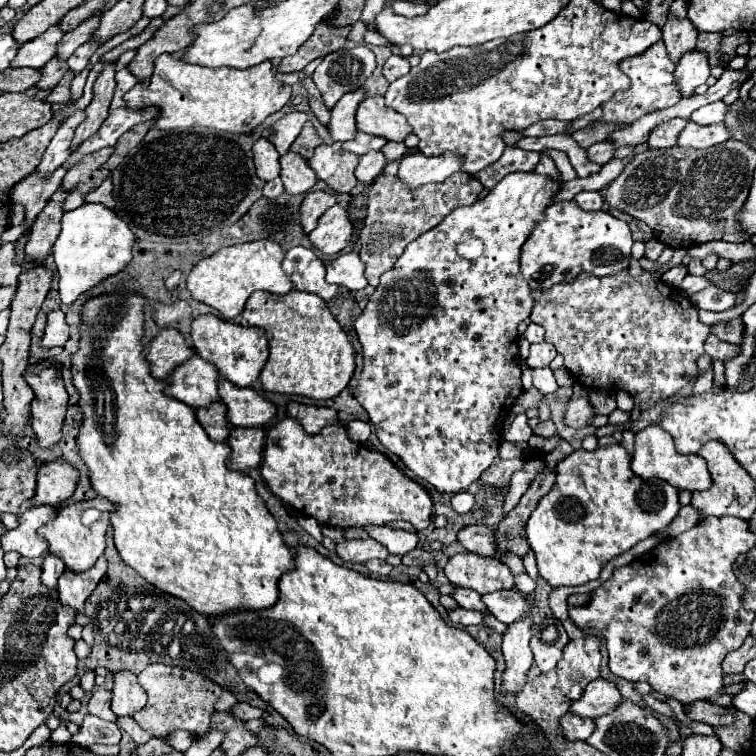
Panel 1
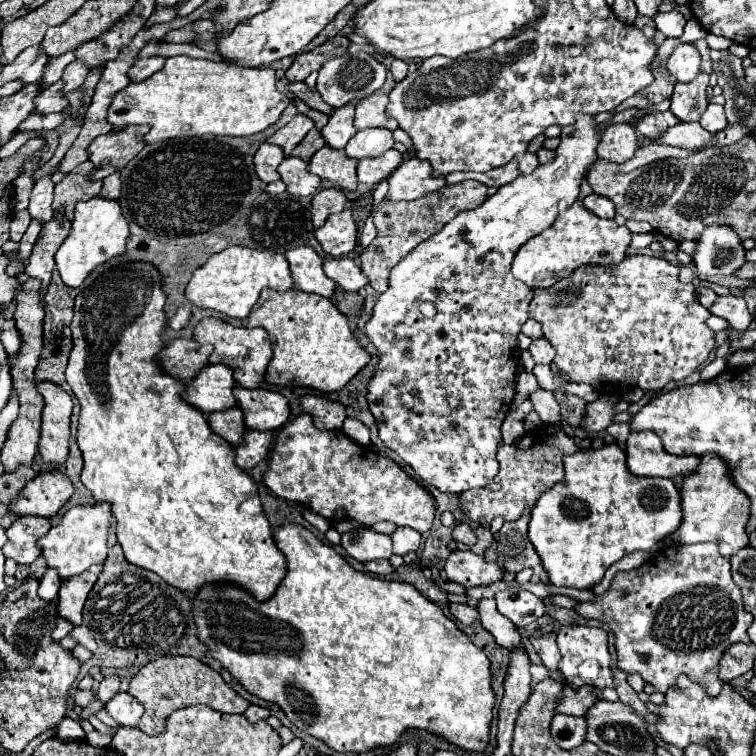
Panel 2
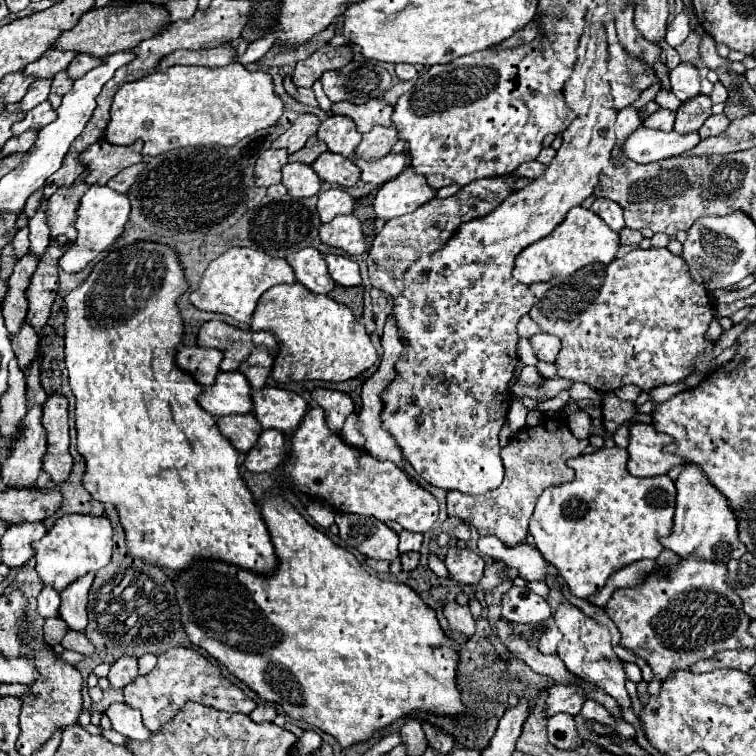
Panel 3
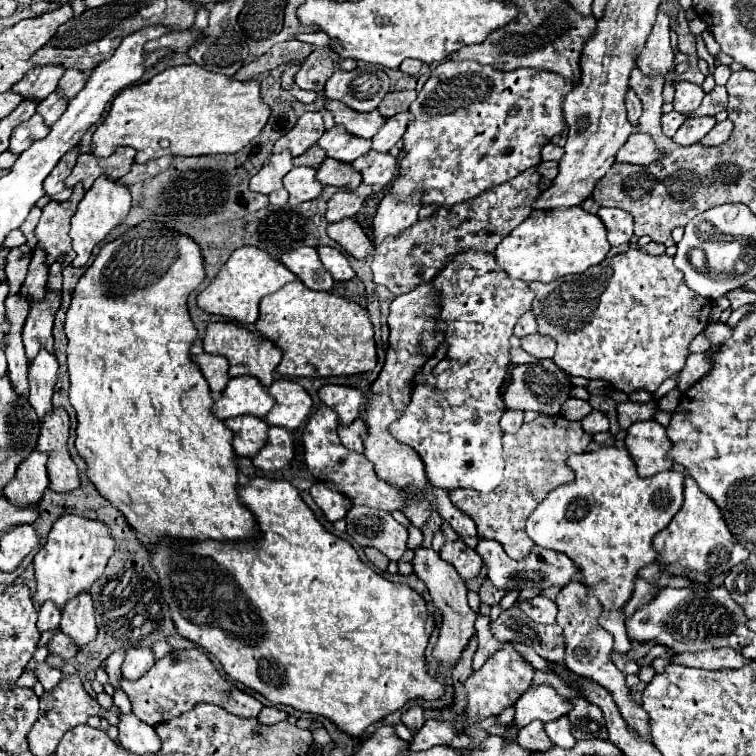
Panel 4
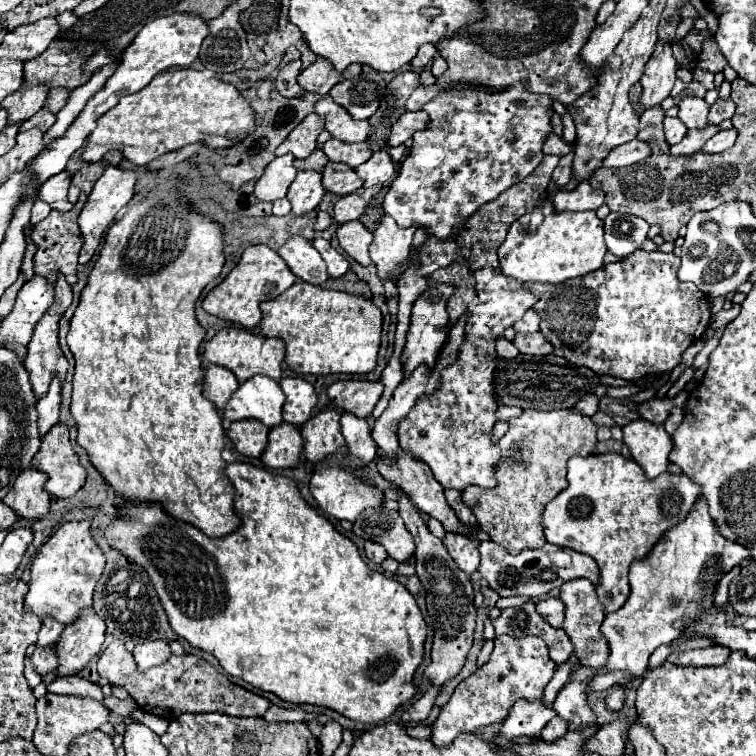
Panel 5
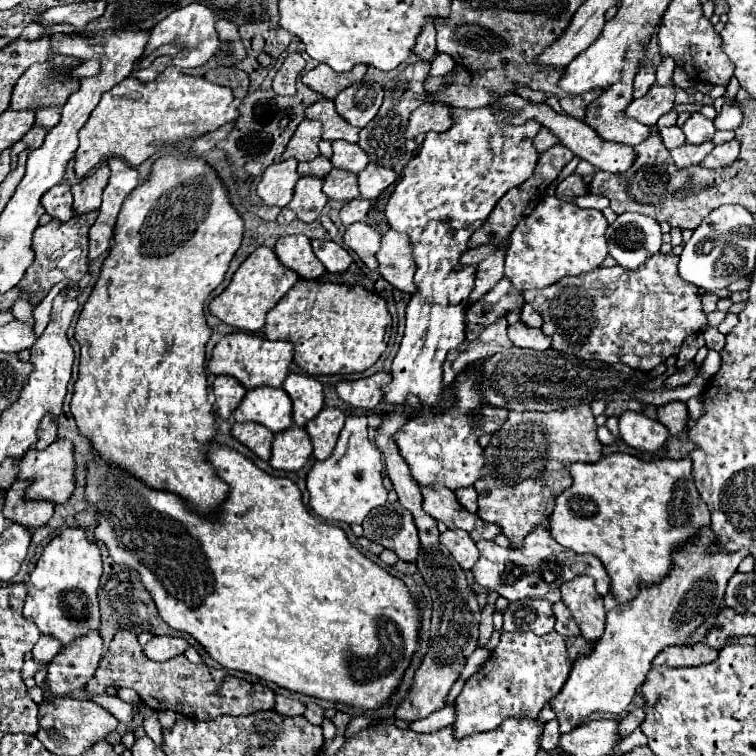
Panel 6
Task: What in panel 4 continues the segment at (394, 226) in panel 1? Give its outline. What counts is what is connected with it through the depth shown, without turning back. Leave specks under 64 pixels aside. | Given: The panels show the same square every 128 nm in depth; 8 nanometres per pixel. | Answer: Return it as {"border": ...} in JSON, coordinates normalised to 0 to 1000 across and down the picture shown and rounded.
{"border":[[[698,222],[688,233],[659,243],[656,249],[646,249],[619,267],[582,275],[574,286],[553,291],[540,304],[508,315],[508,320],[495,328],[495,373],[511,378],[524,392],[537,389],[556,373],[569,373],[571,365],[587,354],[587,344],[603,333],[614,333],[619,328],[640,328],[643,333],[651,333],[664,315],[680,304],[680,299],[701,286],[701,270],[714,257],[712,241],[714,233],[709,233],[709,222]]]}

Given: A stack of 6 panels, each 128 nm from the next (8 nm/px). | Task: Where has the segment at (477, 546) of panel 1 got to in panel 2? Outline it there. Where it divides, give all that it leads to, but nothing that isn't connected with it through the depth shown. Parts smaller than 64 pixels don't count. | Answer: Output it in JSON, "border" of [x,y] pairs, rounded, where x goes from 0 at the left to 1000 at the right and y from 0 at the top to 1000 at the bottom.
{"border":[[[606,693],[606,696],[601,696],[601,714],[611,717],[616,722],[627,722],[630,720],[630,706],[619,693]]]}

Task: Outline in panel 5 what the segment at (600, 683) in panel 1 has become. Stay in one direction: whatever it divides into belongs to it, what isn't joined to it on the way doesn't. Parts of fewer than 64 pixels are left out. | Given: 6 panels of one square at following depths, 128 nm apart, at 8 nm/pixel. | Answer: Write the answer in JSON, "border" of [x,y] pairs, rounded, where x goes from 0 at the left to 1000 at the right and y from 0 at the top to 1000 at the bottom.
{"border":[[[683,926],[675,937],[672,950],[664,958],[661,974],[669,979],[685,981],[688,976],[706,979],[706,971],[714,971],[717,963],[735,947],[733,937],[722,934],[720,926]]]}

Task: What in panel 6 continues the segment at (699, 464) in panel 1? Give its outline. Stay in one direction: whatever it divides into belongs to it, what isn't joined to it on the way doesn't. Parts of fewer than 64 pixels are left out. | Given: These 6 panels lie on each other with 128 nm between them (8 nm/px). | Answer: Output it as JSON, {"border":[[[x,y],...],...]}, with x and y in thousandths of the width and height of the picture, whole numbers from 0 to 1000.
{"border":[[[831,542],[820,550],[820,577],[831,590],[865,601],[881,593],[886,571],[870,556]]]}

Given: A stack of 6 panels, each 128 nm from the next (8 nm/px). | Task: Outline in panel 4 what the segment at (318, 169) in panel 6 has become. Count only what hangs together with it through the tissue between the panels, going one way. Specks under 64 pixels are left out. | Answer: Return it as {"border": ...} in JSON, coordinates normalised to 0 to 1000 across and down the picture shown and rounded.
{"border":[[[415,190],[415,193],[410,193],[399,206],[392,206],[386,214],[389,214],[389,220],[410,220],[410,222],[421,222],[421,220],[426,217],[429,209],[431,209],[431,201],[429,201],[421,190]]]}

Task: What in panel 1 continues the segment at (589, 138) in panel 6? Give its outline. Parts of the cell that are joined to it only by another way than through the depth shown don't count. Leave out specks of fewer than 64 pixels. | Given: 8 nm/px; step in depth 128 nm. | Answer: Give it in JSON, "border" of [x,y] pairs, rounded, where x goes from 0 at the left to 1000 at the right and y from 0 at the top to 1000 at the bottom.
{"border":[[[910,161],[910,167],[899,177],[897,193],[907,193],[907,196],[939,196],[939,193],[960,188],[966,183],[968,183],[968,175],[966,175],[966,169],[958,161],[937,164],[937,167],[926,167],[921,161]]]}

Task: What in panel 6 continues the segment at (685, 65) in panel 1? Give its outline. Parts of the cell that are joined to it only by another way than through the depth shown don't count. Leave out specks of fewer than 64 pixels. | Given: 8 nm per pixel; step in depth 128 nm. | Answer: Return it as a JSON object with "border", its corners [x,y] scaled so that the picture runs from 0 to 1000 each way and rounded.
{"border":[[[931,188],[931,190],[902,190],[892,198],[886,198],[886,206],[892,209],[897,222],[910,222],[915,217],[926,217],[931,212],[931,206],[944,196],[942,188]]]}

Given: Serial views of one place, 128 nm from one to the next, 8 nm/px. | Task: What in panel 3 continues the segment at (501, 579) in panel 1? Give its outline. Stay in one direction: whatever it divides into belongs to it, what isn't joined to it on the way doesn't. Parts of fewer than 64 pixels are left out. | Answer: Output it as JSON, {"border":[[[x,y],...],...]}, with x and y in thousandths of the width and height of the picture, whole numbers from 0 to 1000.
{"border":[[[595,725],[590,733],[590,751],[595,765],[611,772],[630,772],[640,757],[640,741],[619,725]]]}

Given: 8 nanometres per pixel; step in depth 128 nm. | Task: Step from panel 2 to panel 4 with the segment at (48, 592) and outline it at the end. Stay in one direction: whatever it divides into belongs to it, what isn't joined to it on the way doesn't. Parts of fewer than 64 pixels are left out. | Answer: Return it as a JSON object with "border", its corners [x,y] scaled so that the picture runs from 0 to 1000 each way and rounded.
{"border":[[[66,794],[58,796],[50,807],[50,833],[61,836],[61,833],[74,833],[79,825],[79,804],[74,804],[74,799],[69,799]]]}

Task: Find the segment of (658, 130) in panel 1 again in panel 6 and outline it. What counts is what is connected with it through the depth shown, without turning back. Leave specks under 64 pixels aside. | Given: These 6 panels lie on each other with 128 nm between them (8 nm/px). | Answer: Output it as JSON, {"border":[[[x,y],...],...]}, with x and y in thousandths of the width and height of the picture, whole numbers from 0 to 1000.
{"border":[[[884,167],[884,169],[873,169],[873,180],[876,180],[876,188],[884,198],[894,196],[894,193],[902,193],[907,188],[907,180],[905,175],[899,172],[899,167]]]}

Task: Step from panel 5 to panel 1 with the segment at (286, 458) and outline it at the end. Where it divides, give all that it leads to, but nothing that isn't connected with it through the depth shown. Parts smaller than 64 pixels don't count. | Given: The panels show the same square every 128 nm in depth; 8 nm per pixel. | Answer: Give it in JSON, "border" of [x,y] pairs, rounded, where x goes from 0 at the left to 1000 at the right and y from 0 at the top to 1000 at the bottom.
{"border":[[[307,566],[299,585],[307,595],[302,606],[302,619],[325,624],[344,614],[349,590],[347,566]]]}

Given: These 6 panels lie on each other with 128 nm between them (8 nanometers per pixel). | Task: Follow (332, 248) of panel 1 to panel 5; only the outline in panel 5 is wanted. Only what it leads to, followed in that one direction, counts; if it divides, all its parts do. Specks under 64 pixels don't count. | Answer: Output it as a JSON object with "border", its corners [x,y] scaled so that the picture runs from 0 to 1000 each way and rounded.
{"border":[[[474,291],[450,296],[444,304],[444,315],[447,315],[450,328],[463,341],[468,341],[474,349],[479,349],[479,352],[492,349],[492,344],[487,339],[487,325],[492,323],[492,310]]]}

